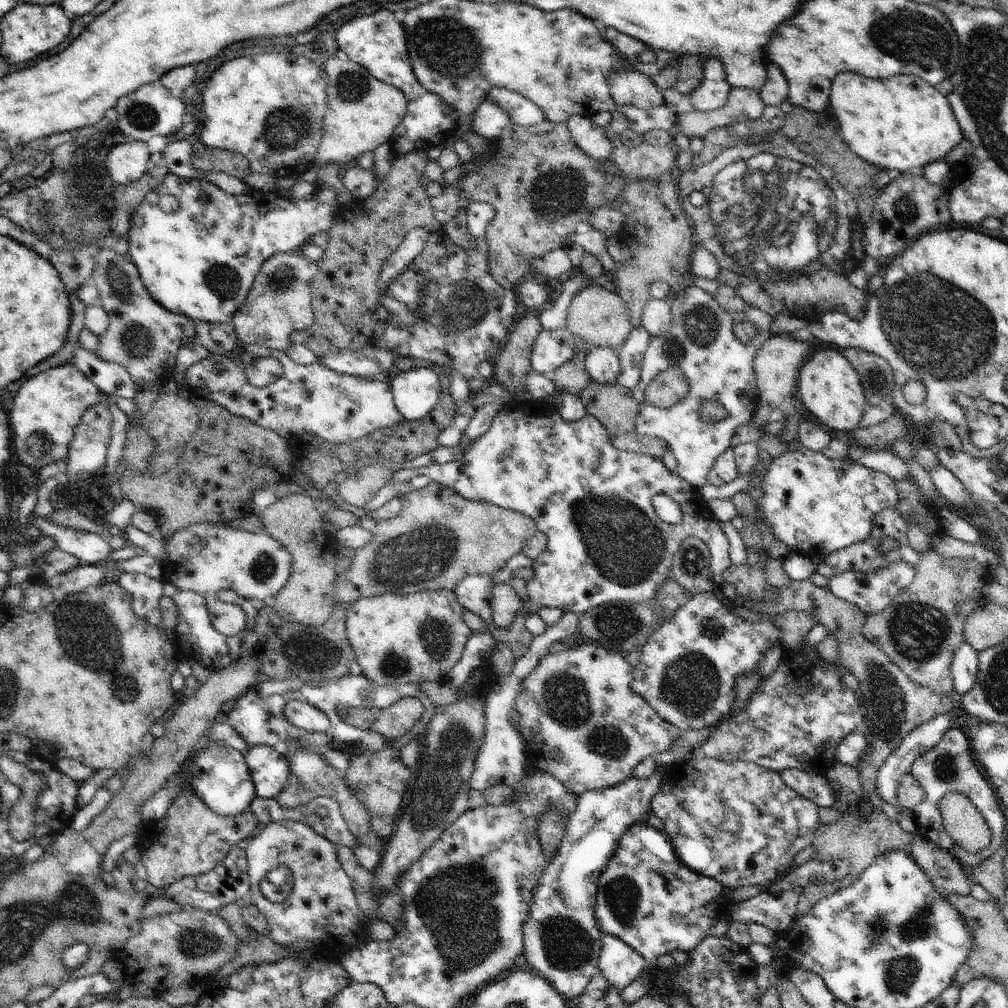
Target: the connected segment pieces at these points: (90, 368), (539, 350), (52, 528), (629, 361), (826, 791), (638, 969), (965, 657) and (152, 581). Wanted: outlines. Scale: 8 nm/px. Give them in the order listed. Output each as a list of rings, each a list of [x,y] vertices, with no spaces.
[[[79,346],[72,363],[106,395],[118,395],[128,400],[134,400],[137,395],[138,387],[128,371],[119,364],[100,360],[95,352],[87,352]]]
[[[566,328],[540,331],[531,352],[531,369],[551,377],[572,358],[575,344],[574,336]]]
[[[35,518],[32,520],[32,524],[42,534],[54,538],[60,550],[77,556],[84,565],[99,565],[102,559],[108,560],[114,552],[112,547],[108,545],[108,539],[103,539],[96,533],[77,531],[62,525],[53,525],[45,518]]]
[[[642,324],[632,329],[624,346],[618,352],[621,364],[621,373],[617,378],[618,385],[633,389],[640,382],[643,358],[648,350],[651,337]]]
[[[798,769],[783,770],[780,774],[790,788],[818,806],[830,808],[835,805],[837,790],[825,775]]]
[[[602,933],[598,962],[599,972],[606,978],[609,986],[617,991],[630,986],[650,964],[623,940],[606,933]]]
[[[966,640],[954,651],[950,667],[953,690],[966,694],[973,686],[979,669],[979,652]]]
[[[128,572],[119,576],[118,584],[132,596],[134,612],[150,624],[161,624],[159,600],[162,598],[162,580],[140,572]]]

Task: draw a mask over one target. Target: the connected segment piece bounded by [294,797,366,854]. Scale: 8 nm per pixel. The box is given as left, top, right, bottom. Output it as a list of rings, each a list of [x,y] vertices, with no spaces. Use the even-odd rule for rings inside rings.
[[[318,797],[312,802],[296,808],[294,812],[296,812],[296,820],[312,827],[316,834],[327,838],[338,848],[351,848],[351,846],[357,845],[357,848],[360,848],[359,854],[366,850],[362,848],[362,844],[359,844],[350,832],[347,822],[340,812],[339,804],[336,804],[334,799]]]

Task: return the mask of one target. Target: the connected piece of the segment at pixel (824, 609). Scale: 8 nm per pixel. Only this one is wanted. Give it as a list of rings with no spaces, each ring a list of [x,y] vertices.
[[[810,579],[790,581],[788,586],[775,588],[781,595],[776,601],[742,605],[753,612],[781,614],[782,611],[792,609],[809,612],[816,615],[819,623],[824,624],[832,634],[835,634],[840,643],[840,652],[837,664],[846,673],[852,673],[859,682],[856,690],[858,696],[864,698],[864,706],[868,712],[865,732],[870,741],[870,750],[864,759],[861,759],[856,768],[860,779],[861,797],[856,800],[868,800],[868,794],[877,795],[877,774],[879,768],[886,762],[900,745],[901,740],[919,726],[926,724],[938,715],[952,710],[952,702],[946,695],[939,695],[931,688],[923,687],[906,676],[899,666],[892,664],[890,659],[876,645],[866,640],[862,627],[868,618],[858,606],[846,599],[838,598],[829,588],[813,585]]]

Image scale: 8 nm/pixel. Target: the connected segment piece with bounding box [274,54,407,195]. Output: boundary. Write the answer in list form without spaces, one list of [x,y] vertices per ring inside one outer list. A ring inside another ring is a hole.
[[[339,54],[328,57],[323,68],[328,77],[328,108],[323,116],[323,135],[318,152],[315,154],[315,164],[307,175],[277,178],[274,189],[284,195],[294,184],[303,180],[316,183],[318,164],[326,164],[334,160],[338,162],[343,172],[348,166],[354,164],[360,155],[373,152],[384,143],[390,143],[394,129],[407,113],[407,100],[402,90],[374,78],[358,63]]]

